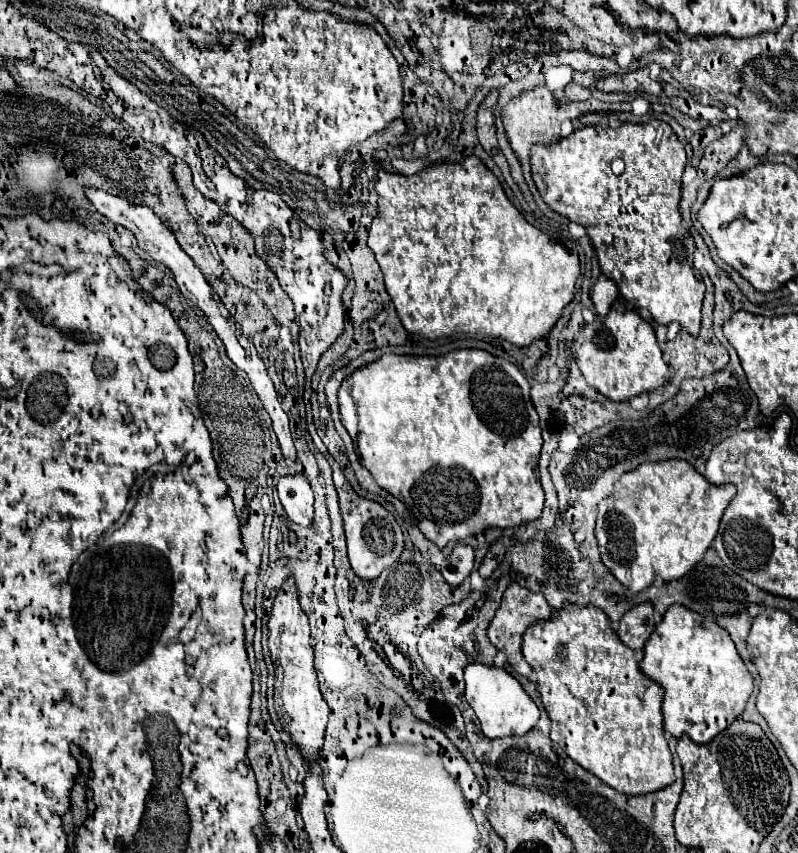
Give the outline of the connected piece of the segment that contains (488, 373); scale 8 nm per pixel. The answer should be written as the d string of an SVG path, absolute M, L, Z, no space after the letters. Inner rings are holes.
M460 349L450 351L442 357L414 357L414 355L382 355L376 363L364 365L356 369L350 377L346 377L338 389L338 403L340 403L340 419L350 433L352 441L356 443L360 463L370 471L374 481L398 497L400 501L406 501L412 519L416 519L420 531L436 543L438 549L444 549L452 541L462 541L470 535L478 535L490 527L508 529L508 527L520 527L530 521L540 519L542 507L544 507L544 491L538 479L538 459L542 449L542 435L540 435L540 423L536 409L530 399L530 385L524 379L524 375L516 369L516 365L494 357L480 349Z

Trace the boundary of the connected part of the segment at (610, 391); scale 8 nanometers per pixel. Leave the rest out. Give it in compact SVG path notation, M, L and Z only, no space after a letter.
M614 303L606 317L596 317L594 323L584 325L578 335L572 355L586 383L608 399L628 401L640 393L654 393L654 389L668 383L668 365L662 359L652 325L624 305Z

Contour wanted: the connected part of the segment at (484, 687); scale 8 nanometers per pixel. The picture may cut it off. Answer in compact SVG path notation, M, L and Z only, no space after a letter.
M468 663L464 669L466 681L466 701L474 709L482 733L490 739L494 737L510 737L510 735L526 735L540 719L540 709L532 701L532 697L524 691L524 687L506 671L496 669L484 663Z

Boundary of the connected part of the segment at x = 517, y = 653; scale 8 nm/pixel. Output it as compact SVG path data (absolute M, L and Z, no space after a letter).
M510 583L508 589L504 591L504 597L502 597L502 603L488 627L488 639L490 643L498 649L498 651L504 651L506 653L506 659L508 663L514 667L516 673L524 675L524 677L530 677L532 675L532 669L530 665L526 663L524 655L522 655L522 635L524 631L528 629L530 623L538 621L538 619L550 619L552 617L552 609L550 605L546 603L544 595L542 593L534 593L534 591L528 591L524 587L520 587L518 583Z

